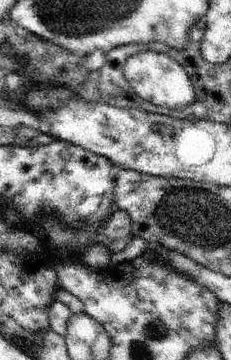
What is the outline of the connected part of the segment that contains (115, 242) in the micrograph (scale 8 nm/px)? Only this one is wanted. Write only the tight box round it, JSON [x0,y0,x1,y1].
[95,208,133,254]

